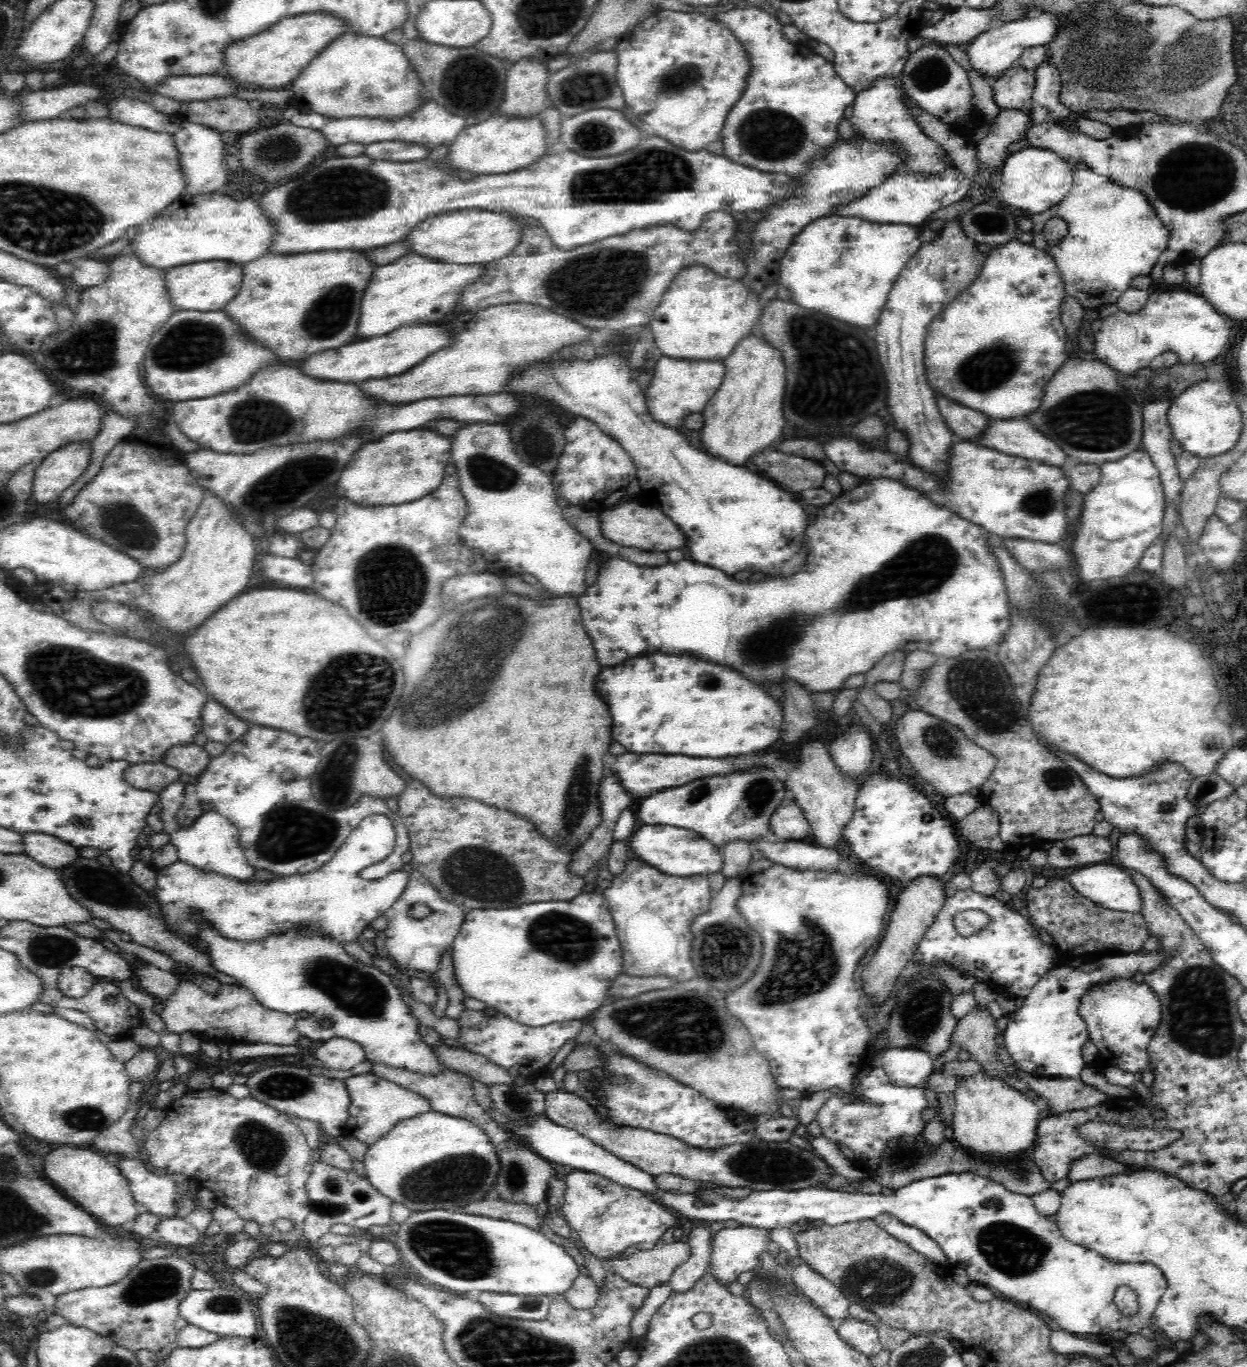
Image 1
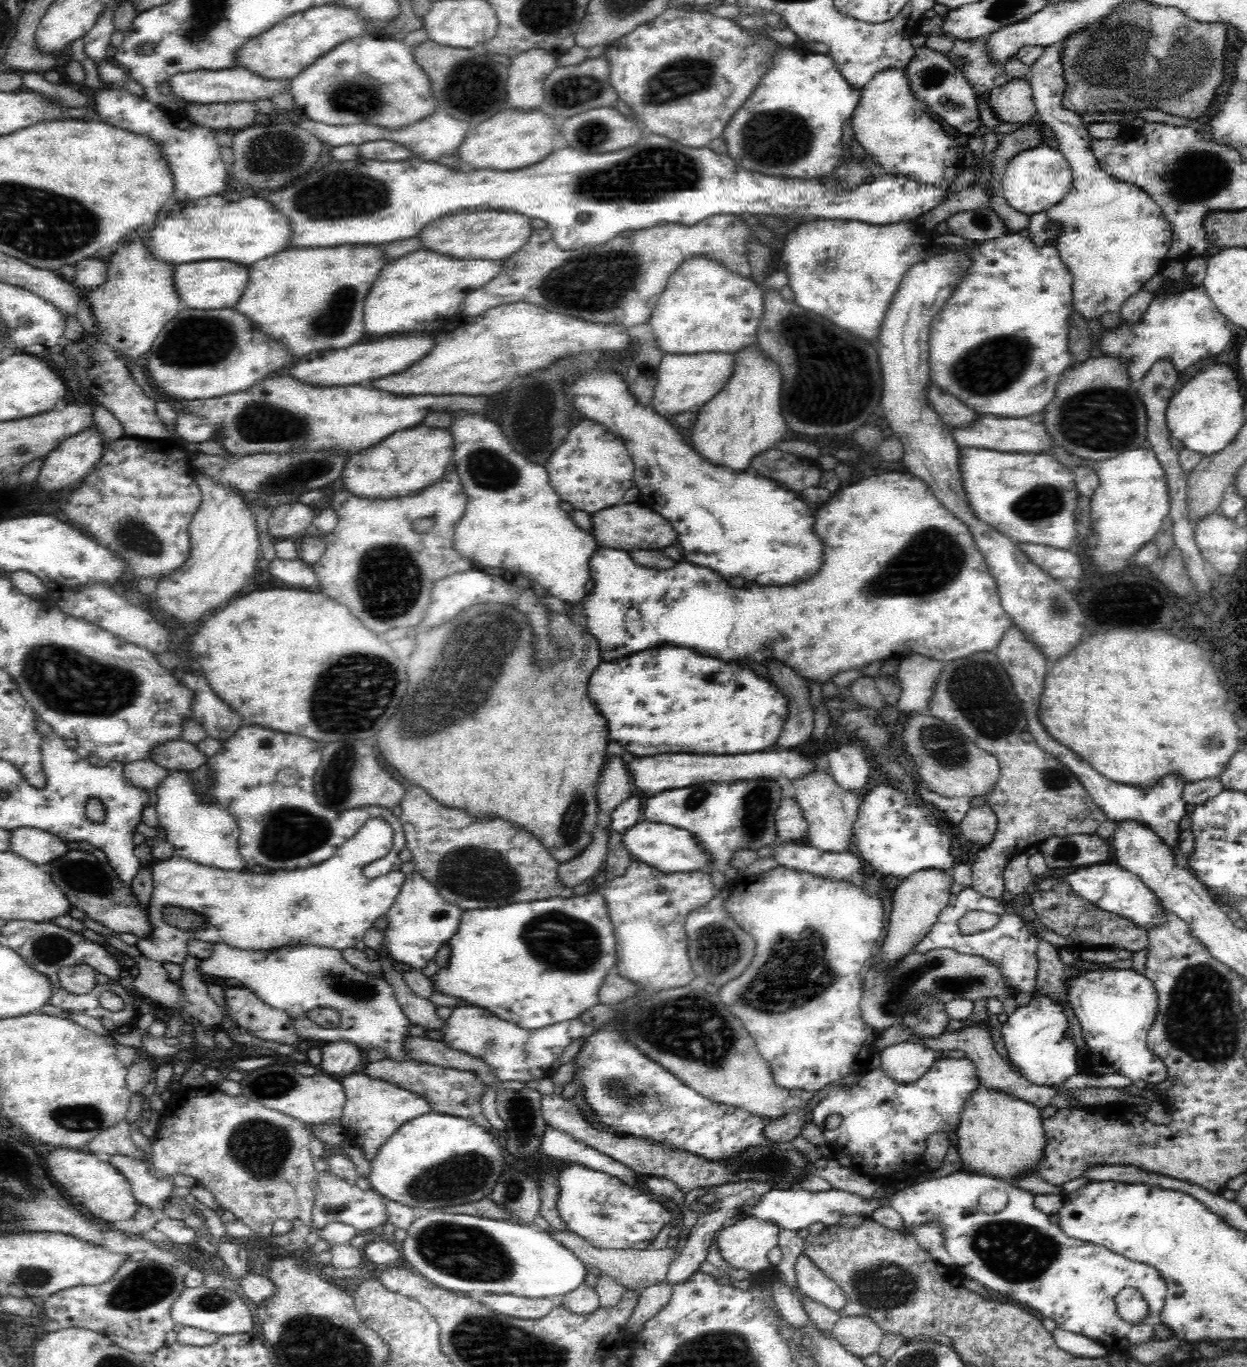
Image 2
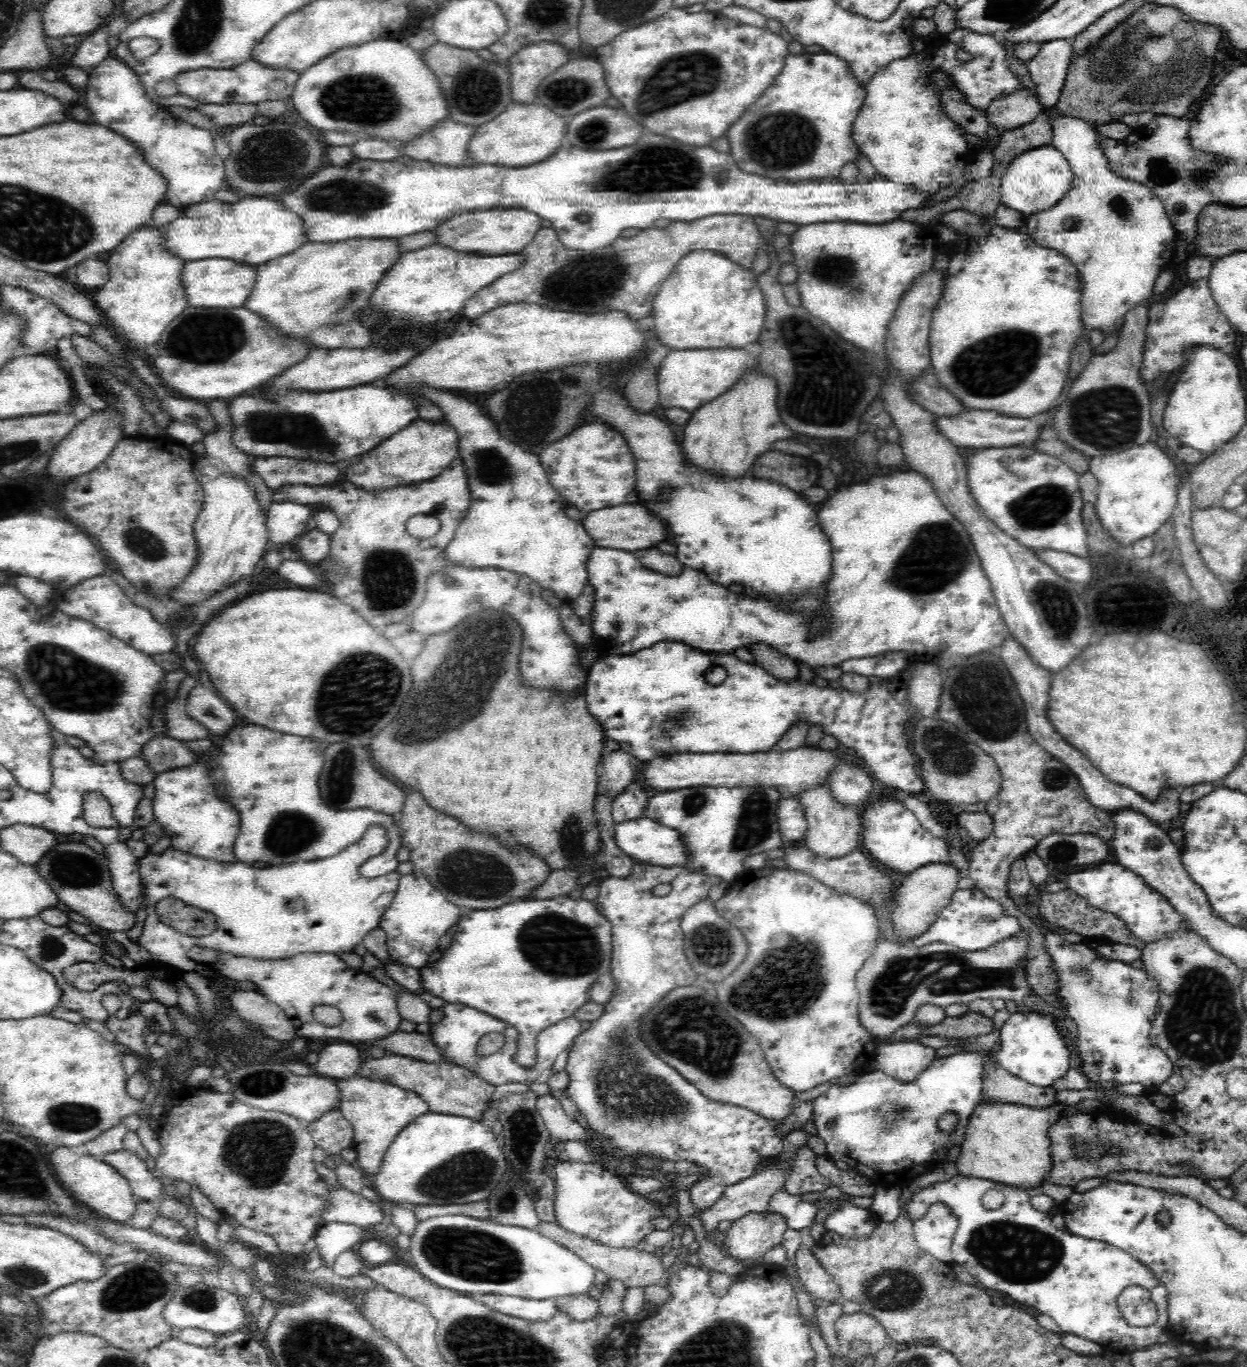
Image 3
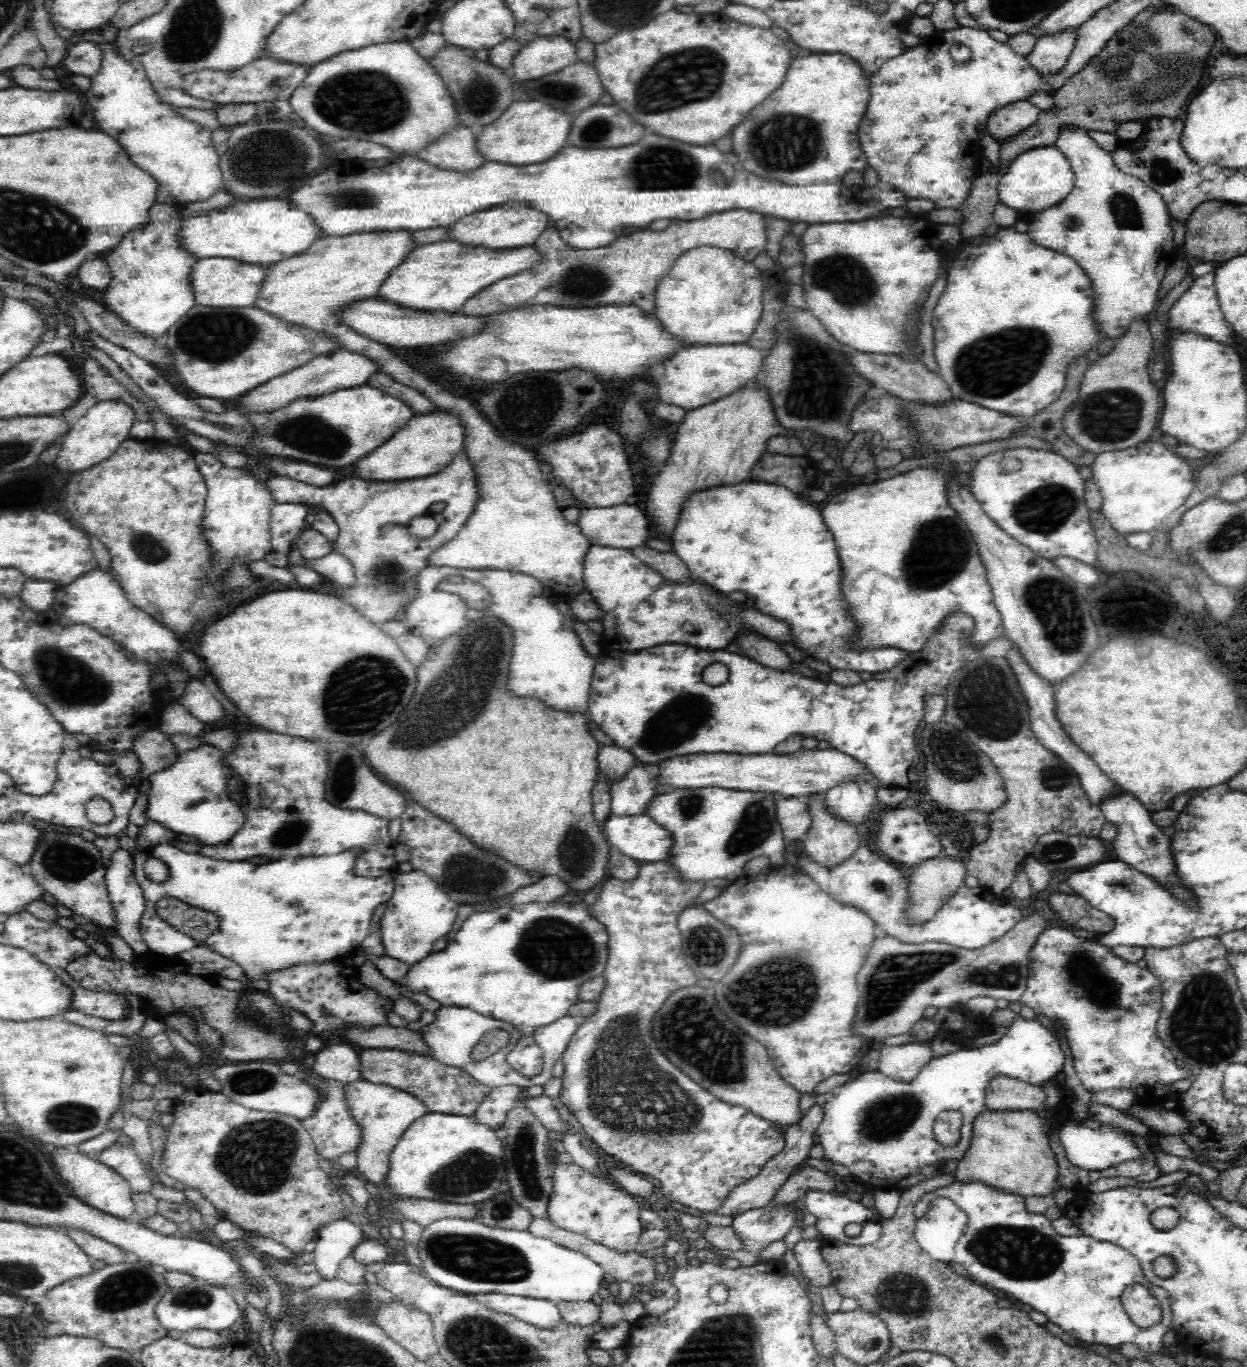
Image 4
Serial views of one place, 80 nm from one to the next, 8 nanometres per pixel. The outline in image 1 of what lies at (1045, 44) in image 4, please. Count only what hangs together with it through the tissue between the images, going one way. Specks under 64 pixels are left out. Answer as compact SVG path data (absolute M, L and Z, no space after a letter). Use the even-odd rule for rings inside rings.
M1048 55L1036 66L1032 72L1035 78L1032 100L1043 109L1048 109L1050 120L1062 129L1077 130L1078 122L1068 122L1071 111L1059 101L1061 90L1061 74L1055 64L1049 60ZM1083 162L1072 166L1072 174L1072 188L1067 196L1055 207L1031 216L1031 243L1040 250L1046 247L1042 228L1050 218L1067 222L1067 235L1049 250L1050 255L1056 260L1067 294L1078 300L1084 310L1098 312L1109 304L1117 304L1134 278L1149 276L1168 246L1169 232L1141 192L1096 174Z

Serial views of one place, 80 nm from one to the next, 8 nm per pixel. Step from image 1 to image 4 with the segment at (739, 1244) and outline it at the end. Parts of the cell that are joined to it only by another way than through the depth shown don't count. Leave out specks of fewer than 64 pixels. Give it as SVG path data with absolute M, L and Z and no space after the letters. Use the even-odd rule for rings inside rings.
M801 1201L778 1205L770 1202L760 1208L750 1208L732 1217L731 1224L748 1252L764 1250L774 1240L782 1240L803 1215Z

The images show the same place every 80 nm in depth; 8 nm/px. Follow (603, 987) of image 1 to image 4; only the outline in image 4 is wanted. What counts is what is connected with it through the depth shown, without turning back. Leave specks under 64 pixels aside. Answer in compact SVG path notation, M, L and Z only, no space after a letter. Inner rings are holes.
M537 902L524 903L523 905L515 907L500 907L498 910L493 910L492 912L477 911L474 916L470 916L470 918L464 921L462 928L454 934L454 938L450 940L450 944L448 944L442 952L432 952L428 957L424 957L423 960L416 962L415 965L410 965L409 972L403 978L392 982L400 989L407 988L418 994L425 994L426 997L434 999L436 1002L440 1003L441 1006L467 1007L470 1010L474 1010L477 1014L486 1015L488 1018L503 1020L504 1022L513 1024L522 1033L522 1038L516 1043L514 1050L510 1051L510 1054L508 1054L508 1065L525 1078L532 1078L534 1075L540 1074L543 1066L541 1048L536 1044L536 1041L532 1040L532 1034L539 1026L551 1025L555 1020L567 1016L567 1011L579 1002L578 986L580 986L582 982L603 973L607 964L608 942L609 937L607 930L604 929L603 923L596 921L595 917L592 914L588 914L588 910L582 908L582 906L570 908L568 904Z

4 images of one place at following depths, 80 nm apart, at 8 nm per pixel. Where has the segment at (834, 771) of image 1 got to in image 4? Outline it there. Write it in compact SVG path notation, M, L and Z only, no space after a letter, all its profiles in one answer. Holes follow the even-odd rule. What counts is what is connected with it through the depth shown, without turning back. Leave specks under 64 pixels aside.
M810 800L812 824L803 837L804 850L820 866L835 867L847 861L862 843L861 831L827 810L822 800Z

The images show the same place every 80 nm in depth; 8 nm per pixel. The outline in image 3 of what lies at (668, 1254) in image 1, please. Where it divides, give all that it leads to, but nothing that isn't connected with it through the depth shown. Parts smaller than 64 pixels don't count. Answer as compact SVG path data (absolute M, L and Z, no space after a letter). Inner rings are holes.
M541 1221L536 1224L536 1231L542 1236L551 1238L554 1242L565 1246L568 1250L574 1251L580 1258L588 1261L595 1270L602 1270L606 1272L610 1279L621 1280L626 1288L632 1287L646 1287L650 1285L658 1285L666 1276L665 1270L660 1263L661 1254L646 1253L645 1251L638 1251L636 1247L631 1249L617 1249L602 1245L589 1238L574 1234L564 1230L556 1223L546 1223Z

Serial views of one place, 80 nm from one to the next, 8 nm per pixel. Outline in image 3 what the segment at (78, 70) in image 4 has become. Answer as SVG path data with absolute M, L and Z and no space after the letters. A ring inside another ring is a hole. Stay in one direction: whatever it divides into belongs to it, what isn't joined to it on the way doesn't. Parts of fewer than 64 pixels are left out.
M105 25L83 37L82 44L74 50L70 58L70 66L78 67L86 72L96 68L104 58L112 53L107 44L108 39Z

